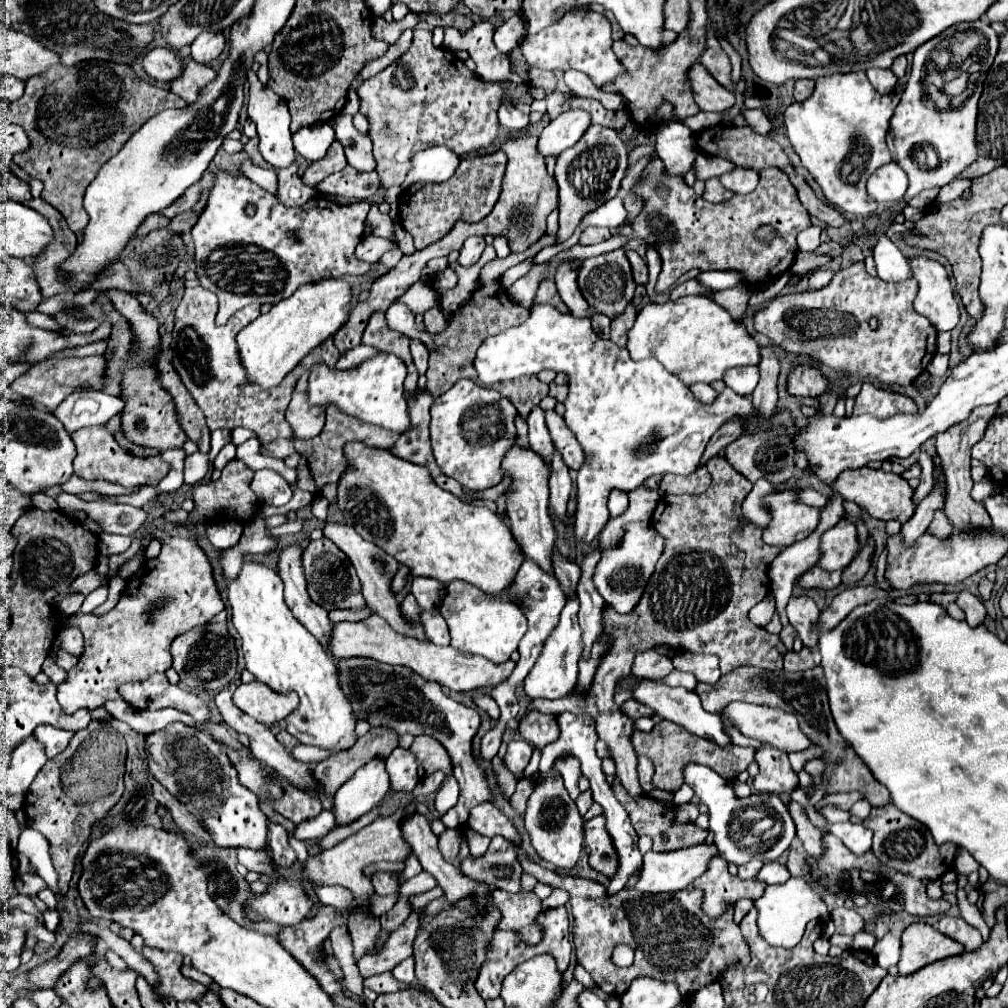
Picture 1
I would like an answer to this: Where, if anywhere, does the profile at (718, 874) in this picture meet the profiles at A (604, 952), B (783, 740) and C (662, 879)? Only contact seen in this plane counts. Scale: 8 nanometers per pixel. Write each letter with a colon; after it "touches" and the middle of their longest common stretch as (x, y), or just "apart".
A: touches (702, 909)
B: apart
C: touches (704, 871)

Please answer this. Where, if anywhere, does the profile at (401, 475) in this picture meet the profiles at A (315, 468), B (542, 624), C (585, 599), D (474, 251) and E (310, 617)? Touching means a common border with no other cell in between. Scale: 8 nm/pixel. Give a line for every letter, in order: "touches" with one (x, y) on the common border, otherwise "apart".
A: touches (344, 457)
B: touches (510, 581)
C: apart
D: apart
E: apart

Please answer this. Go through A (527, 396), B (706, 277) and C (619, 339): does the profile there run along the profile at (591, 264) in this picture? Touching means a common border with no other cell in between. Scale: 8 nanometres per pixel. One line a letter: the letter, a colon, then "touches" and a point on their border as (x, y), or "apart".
A: apart
B: apart
C: touches (621, 312)

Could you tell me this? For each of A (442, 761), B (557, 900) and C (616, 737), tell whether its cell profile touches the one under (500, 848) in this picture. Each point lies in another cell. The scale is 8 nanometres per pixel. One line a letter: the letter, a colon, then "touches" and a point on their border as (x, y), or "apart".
A: apart
B: apart
C: apart

